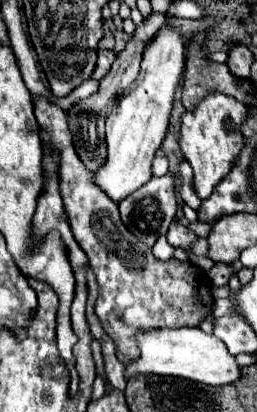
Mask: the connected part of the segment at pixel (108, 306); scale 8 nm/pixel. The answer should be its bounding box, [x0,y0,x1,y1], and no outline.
[34,96,212,362]

